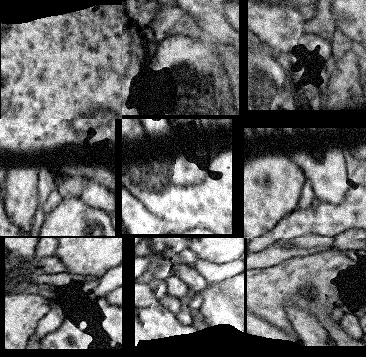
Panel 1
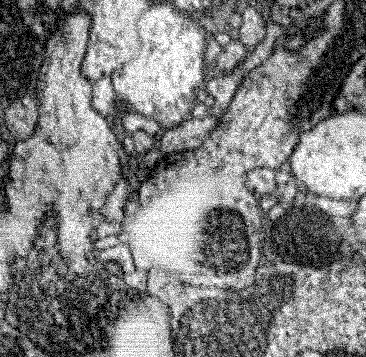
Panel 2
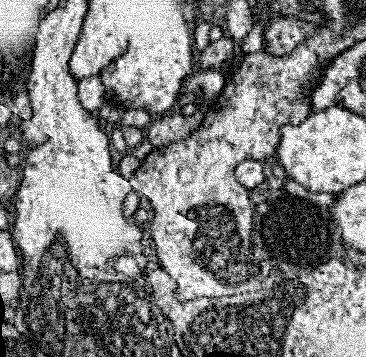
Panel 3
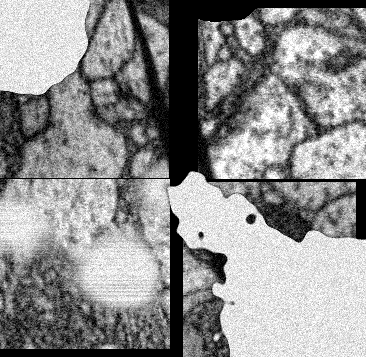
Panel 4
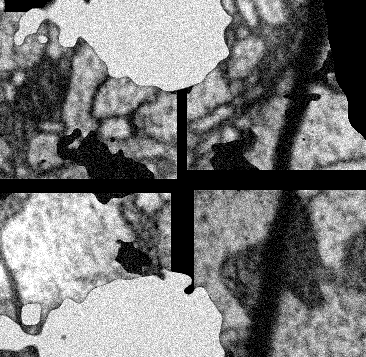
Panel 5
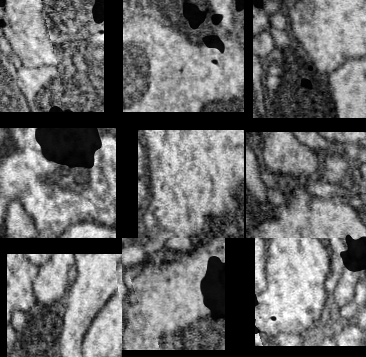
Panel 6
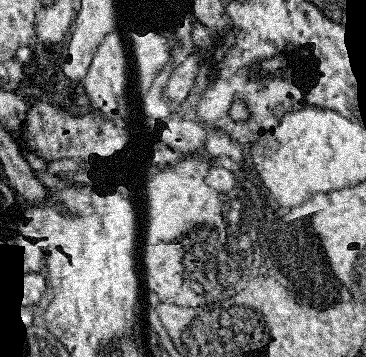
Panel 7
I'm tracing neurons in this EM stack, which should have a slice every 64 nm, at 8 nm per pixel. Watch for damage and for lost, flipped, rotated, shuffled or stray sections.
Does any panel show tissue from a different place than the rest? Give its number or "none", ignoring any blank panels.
1

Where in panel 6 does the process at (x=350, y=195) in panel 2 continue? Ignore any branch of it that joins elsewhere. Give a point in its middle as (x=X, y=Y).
(x=349, y=16)

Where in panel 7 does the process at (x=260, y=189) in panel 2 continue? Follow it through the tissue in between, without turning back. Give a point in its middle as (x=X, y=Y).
(x=220, y=178)

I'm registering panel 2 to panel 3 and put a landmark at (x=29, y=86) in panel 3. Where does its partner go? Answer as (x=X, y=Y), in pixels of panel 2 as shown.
(x=40, y=92)

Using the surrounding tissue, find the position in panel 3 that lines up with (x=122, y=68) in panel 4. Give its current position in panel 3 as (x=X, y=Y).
(x=110, y=69)

